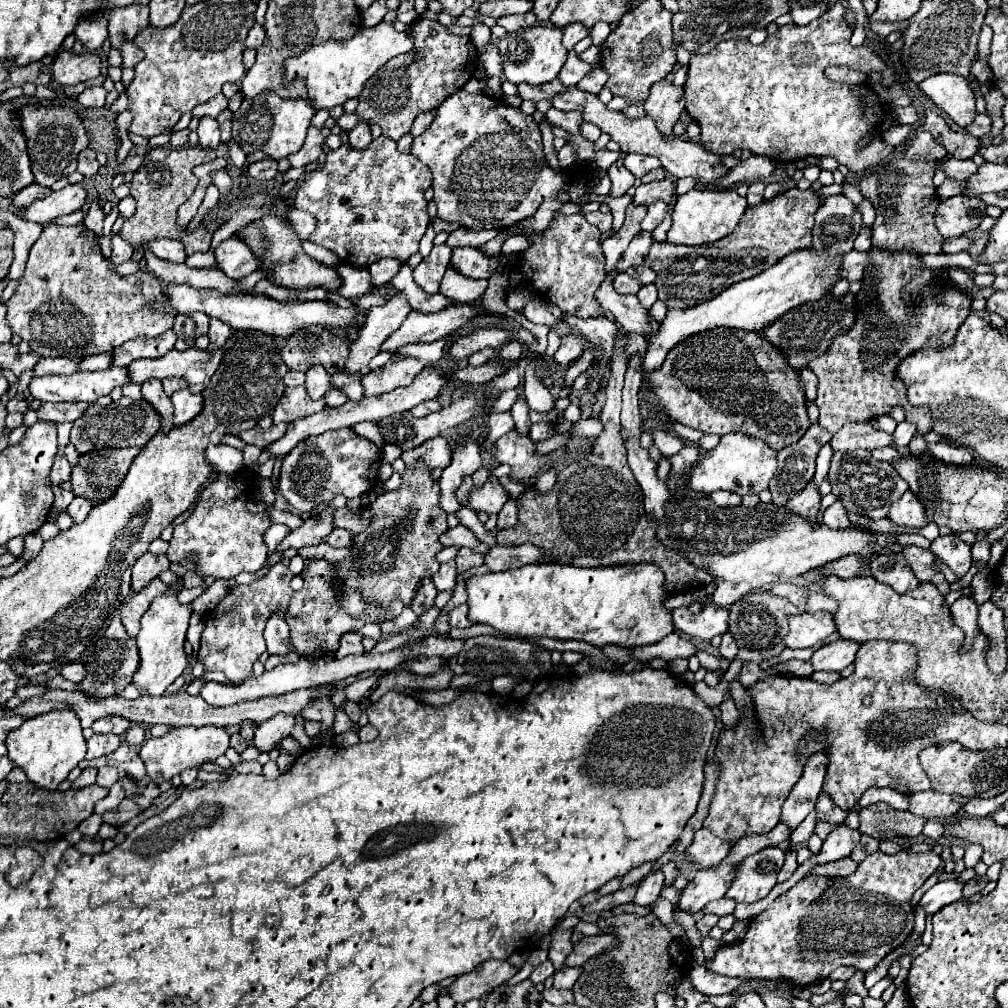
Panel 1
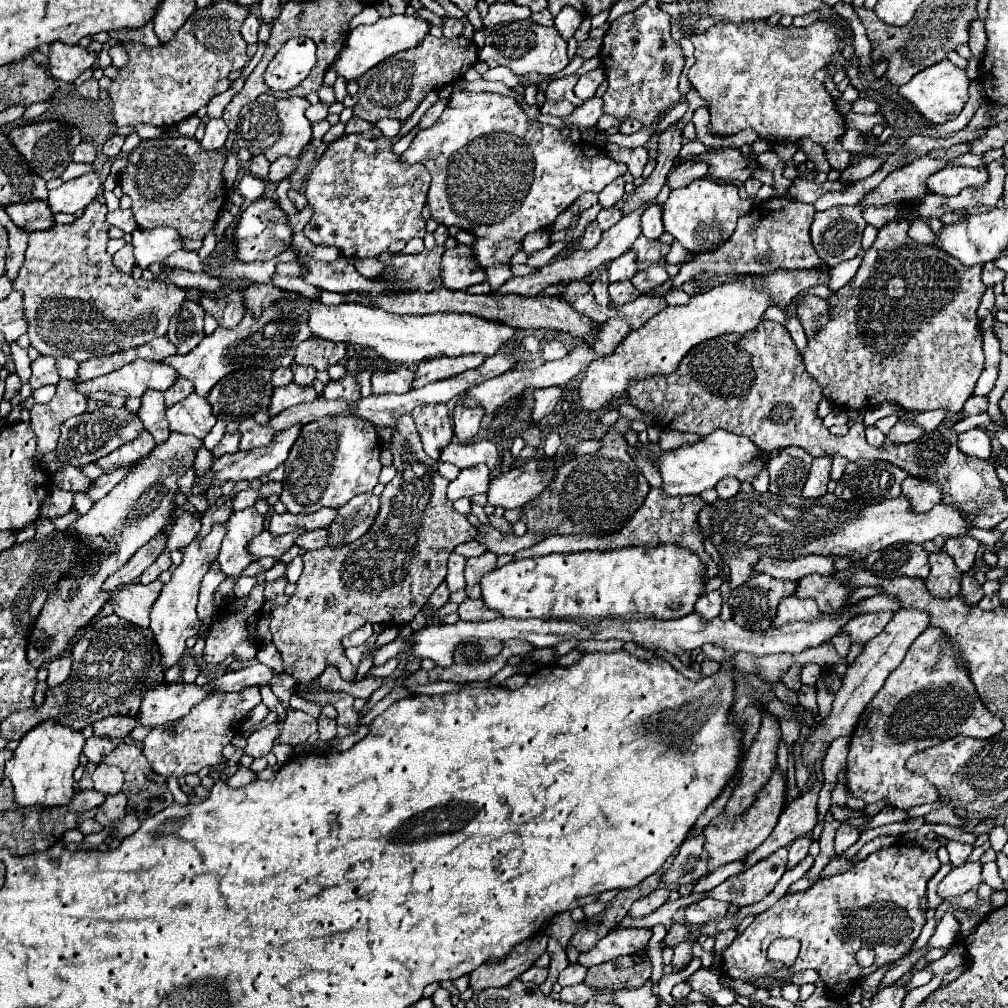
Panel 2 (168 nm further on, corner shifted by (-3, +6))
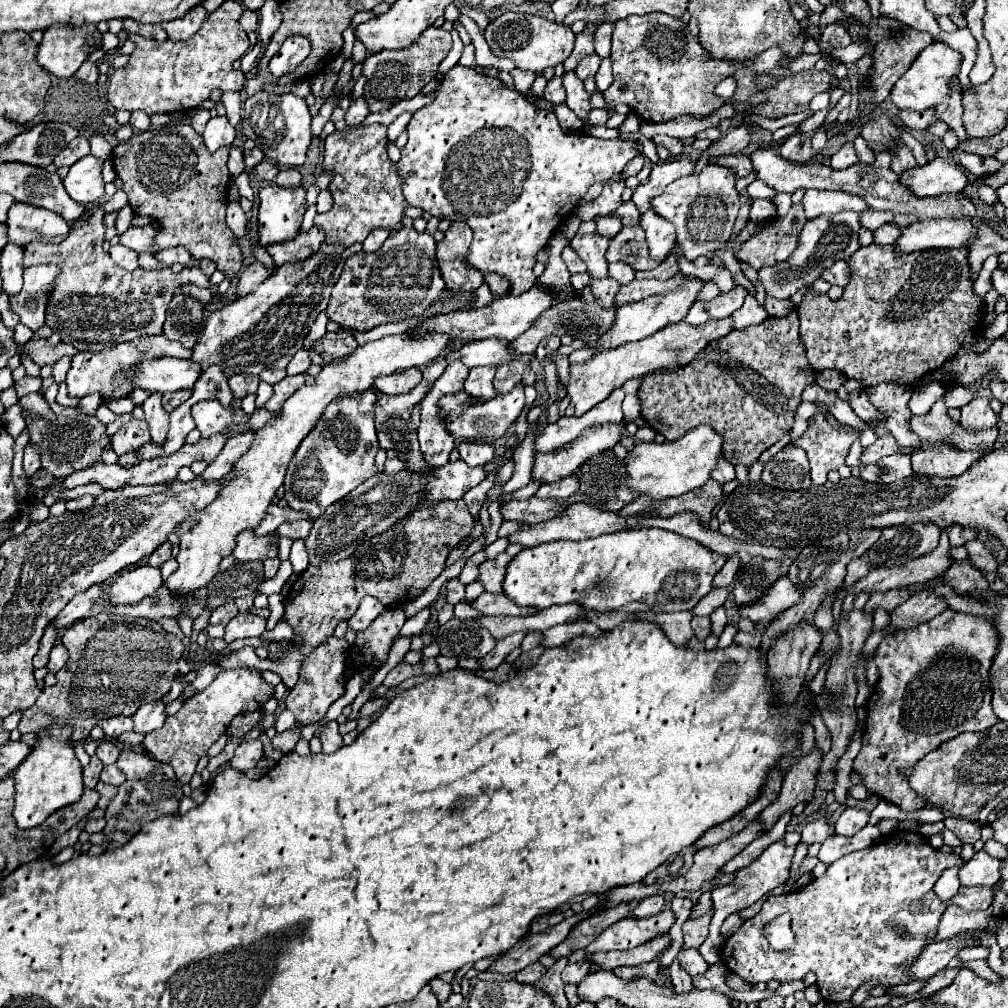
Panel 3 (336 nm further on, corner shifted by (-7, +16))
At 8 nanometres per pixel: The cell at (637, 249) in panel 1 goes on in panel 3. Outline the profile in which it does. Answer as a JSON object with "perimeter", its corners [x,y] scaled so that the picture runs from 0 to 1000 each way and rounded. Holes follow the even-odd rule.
{"perimeter":[[[605,262],[603,264],[603,274],[613,278],[613,282],[623,282],[629,278],[629,268],[621,262]]]}

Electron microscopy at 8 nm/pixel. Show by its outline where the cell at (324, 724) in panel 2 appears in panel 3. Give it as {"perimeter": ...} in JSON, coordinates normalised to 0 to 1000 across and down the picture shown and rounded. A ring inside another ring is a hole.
{"perimeter":[[[329,714],[321,726],[317,728],[317,736],[319,736],[319,746],[321,748],[327,748],[327,746],[333,746],[337,740],[339,740],[339,730],[335,726],[335,716]]]}

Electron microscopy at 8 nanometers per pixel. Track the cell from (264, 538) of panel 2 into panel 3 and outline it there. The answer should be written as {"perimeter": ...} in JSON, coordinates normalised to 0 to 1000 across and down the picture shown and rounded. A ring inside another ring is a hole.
{"perimeter":[[[242,526],[236,530],[234,534],[234,544],[230,546],[230,552],[238,558],[246,558],[246,556],[258,556],[262,558],[268,552],[274,552],[276,544],[274,538],[268,540],[268,532],[256,534],[252,532],[248,526]]]}

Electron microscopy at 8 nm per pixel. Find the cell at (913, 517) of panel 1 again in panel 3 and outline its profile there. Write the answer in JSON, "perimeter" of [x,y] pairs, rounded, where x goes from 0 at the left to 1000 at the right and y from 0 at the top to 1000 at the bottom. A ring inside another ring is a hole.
{"perimeter":[[[948,442],[938,444],[911,444],[905,450],[905,464],[909,470],[921,472],[950,472],[962,464],[966,456],[974,454],[974,446],[952,446]]]}

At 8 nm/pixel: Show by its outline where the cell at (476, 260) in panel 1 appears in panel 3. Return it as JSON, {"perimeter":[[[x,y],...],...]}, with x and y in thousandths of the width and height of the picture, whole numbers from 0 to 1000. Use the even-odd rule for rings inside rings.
{"perimeter":[[[448,220],[440,230],[440,238],[433,242],[433,258],[444,288],[472,290],[480,282],[480,274],[462,262],[462,250],[468,240],[468,228],[460,220]]]}

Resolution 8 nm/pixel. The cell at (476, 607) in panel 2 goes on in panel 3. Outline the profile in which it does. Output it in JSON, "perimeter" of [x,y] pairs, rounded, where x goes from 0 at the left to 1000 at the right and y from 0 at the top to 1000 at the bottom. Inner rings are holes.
{"perimeter":[[[480,587],[474,591],[468,601],[476,605],[480,611],[526,611],[532,607],[532,603],[518,603],[510,595],[506,595],[500,589],[486,589]]]}

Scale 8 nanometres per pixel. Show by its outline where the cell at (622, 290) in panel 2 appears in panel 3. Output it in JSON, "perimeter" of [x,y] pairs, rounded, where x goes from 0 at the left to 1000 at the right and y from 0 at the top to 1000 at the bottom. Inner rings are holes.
{"perimeter":[[[597,276],[597,278],[587,278],[585,286],[587,286],[587,294],[599,306],[607,306],[609,304],[609,294],[611,294],[615,282],[611,278],[607,278],[607,276]]]}

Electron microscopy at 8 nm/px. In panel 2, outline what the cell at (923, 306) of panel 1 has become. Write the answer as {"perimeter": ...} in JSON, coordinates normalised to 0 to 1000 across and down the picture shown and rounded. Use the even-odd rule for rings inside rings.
{"perimeter":[[[887,218],[887,220],[879,222],[877,226],[873,226],[869,240],[857,250],[857,258],[855,258],[851,270],[847,272],[847,276],[821,298],[821,302],[825,304],[825,317],[812,329],[812,333],[808,337],[802,339],[802,345],[798,349],[798,361],[800,361],[802,371],[813,381],[817,395],[821,395],[831,405],[861,407],[861,405],[875,401],[875,399],[887,399],[887,401],[895,403],[899,409],[917,409],[917,407],[937,405],[938,415],[935,417],[935,421],[938,421],[944,417],[944,413],[948,413],[954,407],[956,399],[964,393],[968,377],[970,377],[974,363],[976,363],[974,329],[970,325],[968,306],[972,304],[972,296],[974,296],[978,284],[972,276],[974,264],[954,264],[954,260],[940,254],[937,248],[933,248],[929,244],[921,244],[921,242],[911,242],[909,238],[905,238],[901,234],[901,226],[903,226],[901,218]]]}

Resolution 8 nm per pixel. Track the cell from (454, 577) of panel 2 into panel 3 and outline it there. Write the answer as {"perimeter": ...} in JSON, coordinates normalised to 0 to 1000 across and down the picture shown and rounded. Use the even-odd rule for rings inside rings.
{"perimeter":[[[474,548],[474,550],[466,552],[466,554],[462,556],[462,560],[460,560],[454,575],[456,575],[458,579],[472,577],[472,575],[474,575],[474,562],[476,562],[480,556],[482,556],[482,550],[480,550],[480,548]]]}

